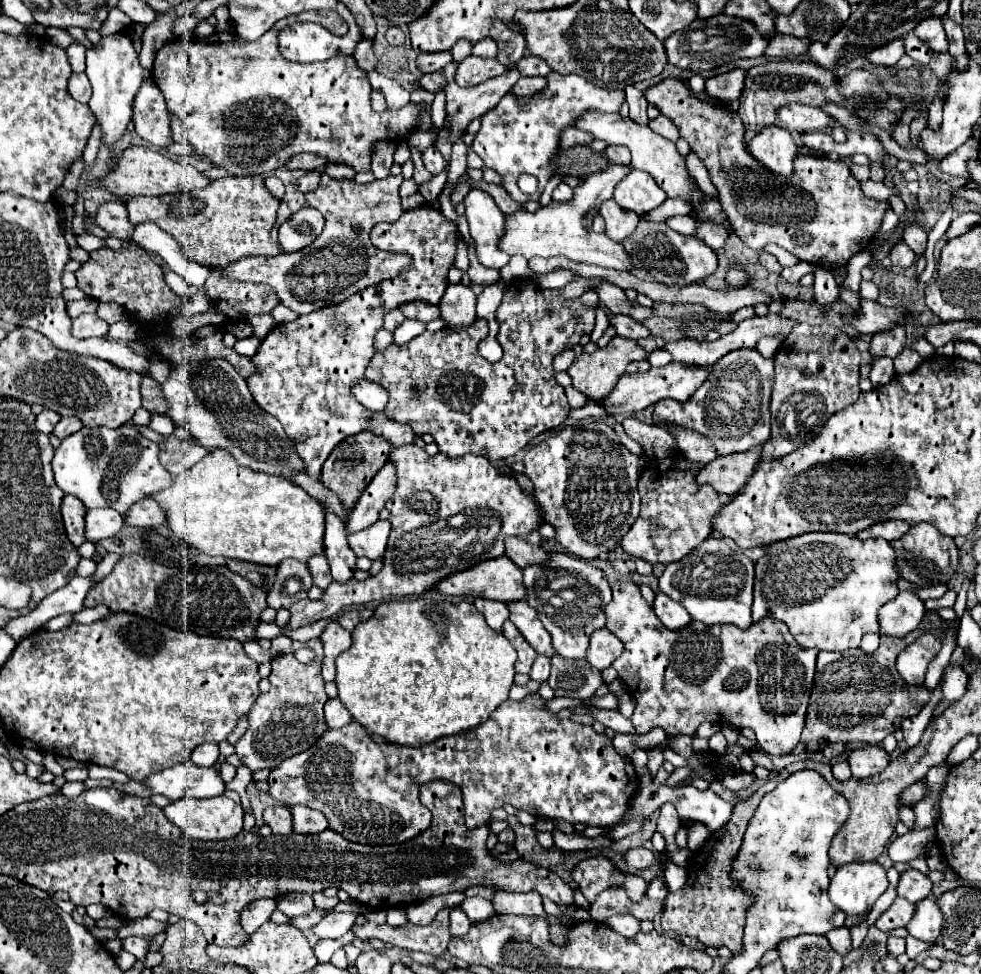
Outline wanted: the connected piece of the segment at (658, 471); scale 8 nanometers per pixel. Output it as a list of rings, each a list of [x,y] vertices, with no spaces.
[[[675,453],[659,463],[649,463],[639,479],[641,513],[621,539],[625,553],[643,559],[651,565],[681,561],[687,553],[699,547],[713,527],[713,517],[719,511],[719,493],[713,487],[695,485],[695,475],[701,467],[687,463],[683,455]]]

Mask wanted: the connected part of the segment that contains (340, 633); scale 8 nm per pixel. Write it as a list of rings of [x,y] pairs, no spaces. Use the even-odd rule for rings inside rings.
[[[331,621],[327,625],[327,629],[321,635],[321,641],[325,645],[325,659],[323,659],[323,679],[325,681],[335,681],[335,659],[347,651],[353,643],[351,631],[343,629],[337,621]]]

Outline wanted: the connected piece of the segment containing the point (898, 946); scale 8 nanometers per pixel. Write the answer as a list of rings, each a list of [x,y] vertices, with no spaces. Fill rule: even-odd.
[[[889,937],[889,939],[887,939],[887,951],[889,951],[889,955],[893,955],[893,957],[905,953],[905,939],[901,939],[901,937]]]

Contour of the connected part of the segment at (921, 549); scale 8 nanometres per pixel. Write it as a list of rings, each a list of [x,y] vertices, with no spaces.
[[[927,523],[913,525],[907,531],[907,535],[893,541],[891,547],[895,549],[895,567],[899,567],[901,577],[919,587],[941,585],[941,583],[947,585],[951,575],[959,567],[959,555],[957,555],[957,547],[955,547],[953,539],[941,535],[939,531],[935,531],[935,527],[931,527]]]

